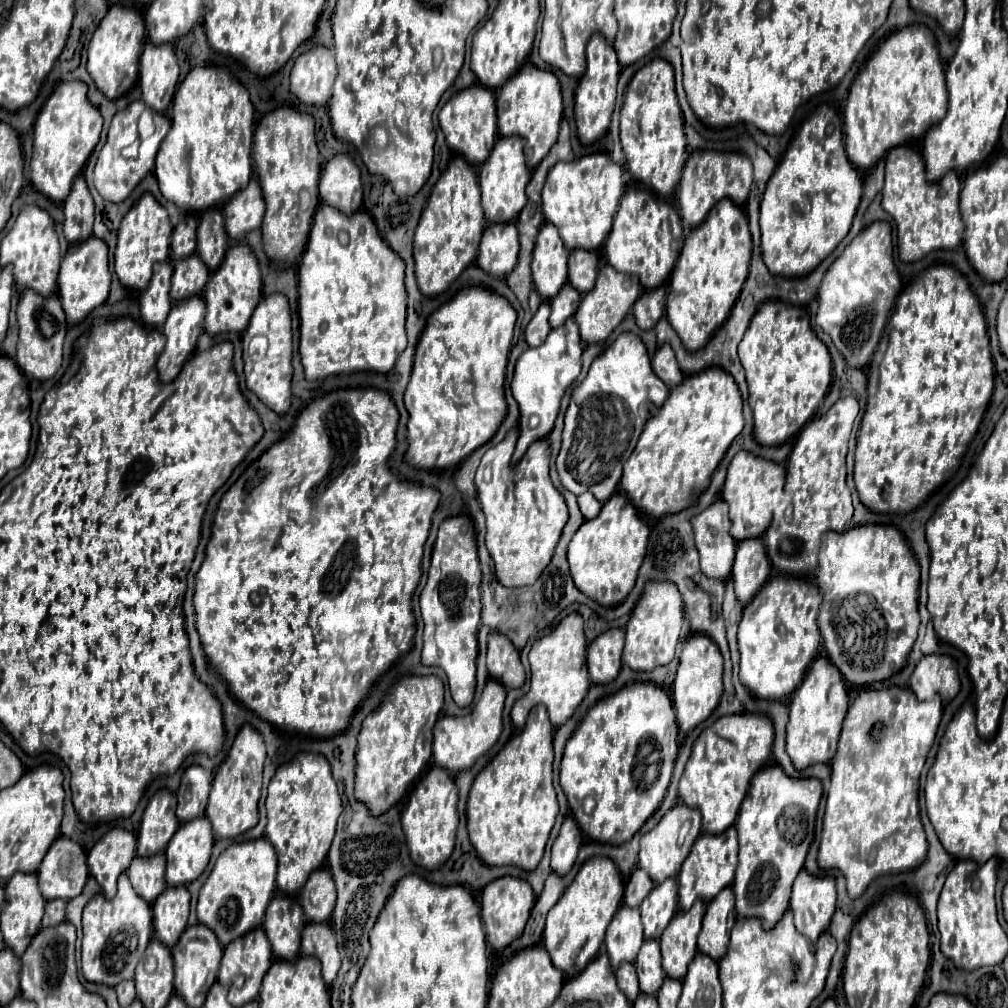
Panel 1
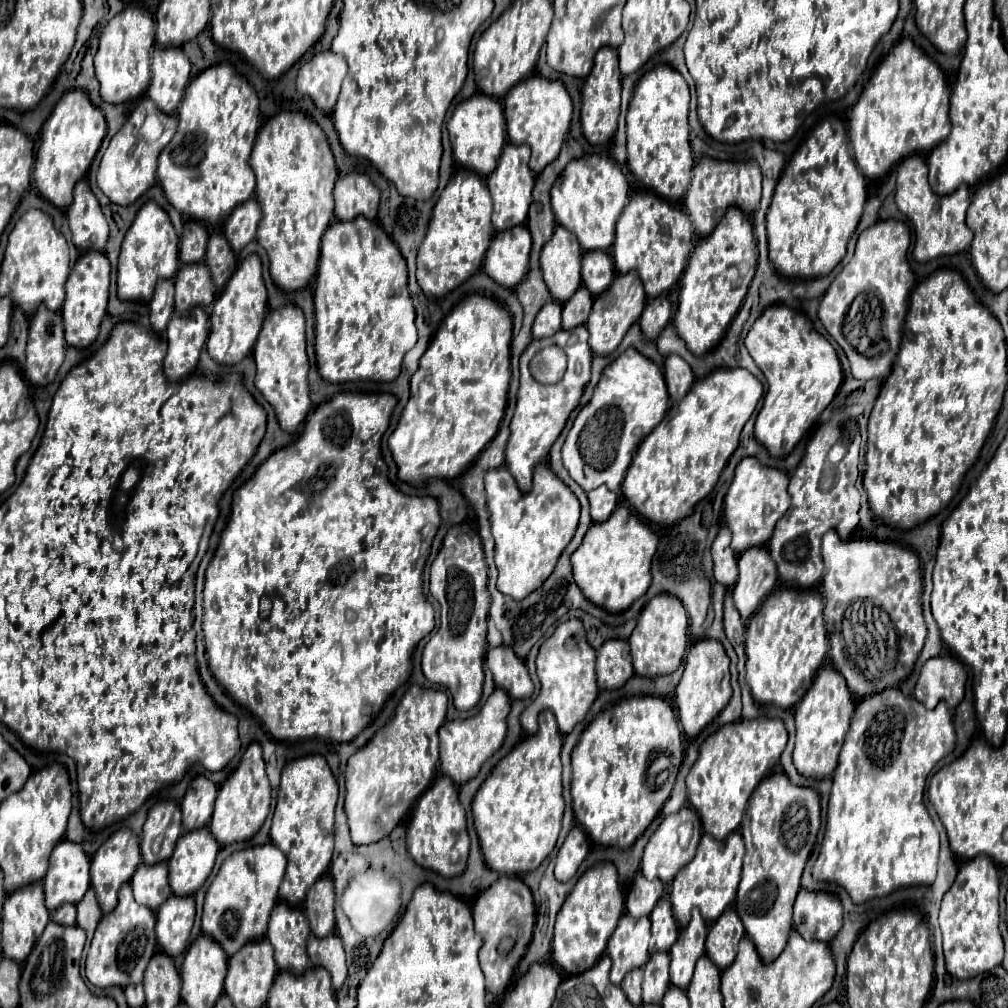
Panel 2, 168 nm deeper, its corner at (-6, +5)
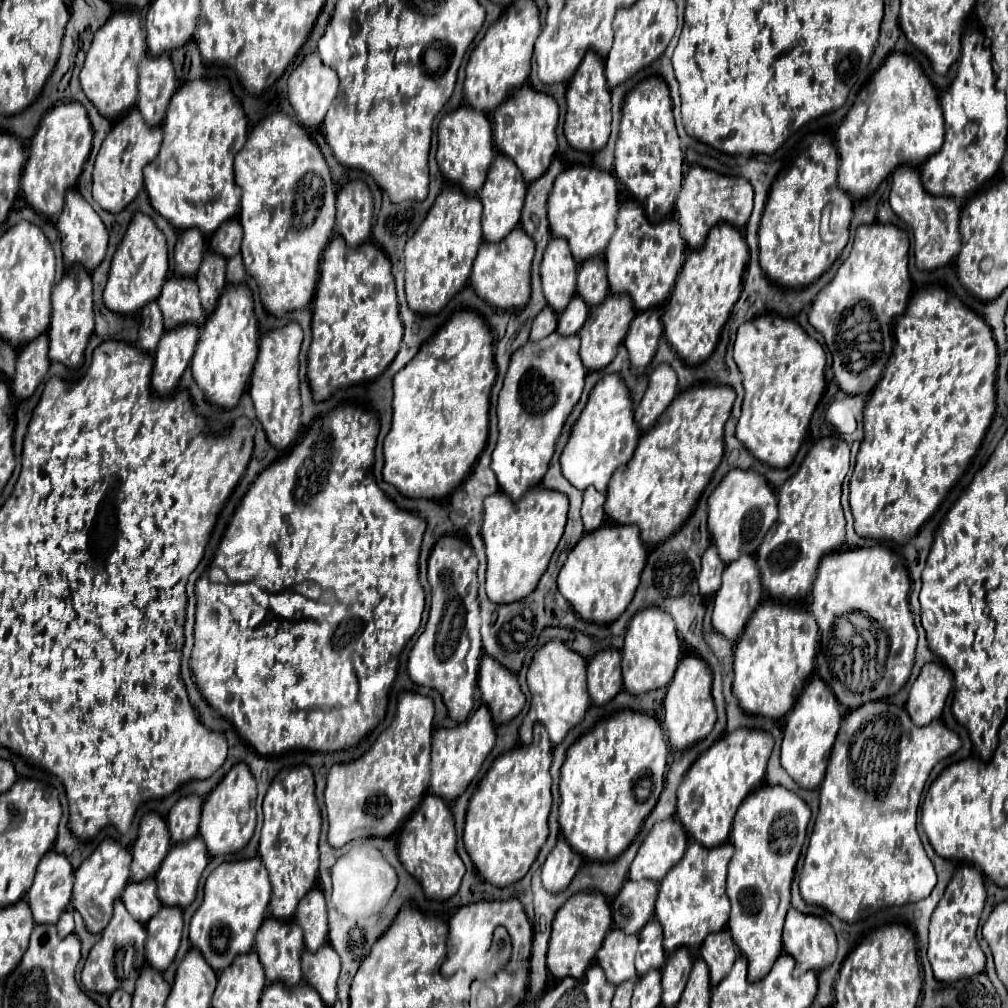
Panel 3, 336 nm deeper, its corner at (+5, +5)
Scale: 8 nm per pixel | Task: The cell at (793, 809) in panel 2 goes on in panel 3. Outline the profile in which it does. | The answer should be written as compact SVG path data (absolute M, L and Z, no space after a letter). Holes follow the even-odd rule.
M762 786L738 808L730 842L734 856L728 868L726 894L732 904L728 930L748 960L748 980L764 978L782 954L782 926L790 908L790 886L810 822L808 804L784 786Z

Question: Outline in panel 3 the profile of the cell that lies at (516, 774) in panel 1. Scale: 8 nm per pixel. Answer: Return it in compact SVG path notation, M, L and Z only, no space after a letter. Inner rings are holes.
M536 724L532 744L498 756L468 804L464 848L478 874L498 888L522 880L548 838L548 814L552 808L550 764L552 742L546 728Z

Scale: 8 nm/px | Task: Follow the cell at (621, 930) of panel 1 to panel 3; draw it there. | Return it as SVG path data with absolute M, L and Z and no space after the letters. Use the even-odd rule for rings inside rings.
M610 930L602 948L596 954L598 964L606 972L606 980L618 986L624 980L636 978L634 958L638 952L638 936L628 936L618 930Z

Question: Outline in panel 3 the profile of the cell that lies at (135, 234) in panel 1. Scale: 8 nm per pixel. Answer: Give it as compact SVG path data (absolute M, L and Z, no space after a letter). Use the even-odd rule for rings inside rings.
M136 214L114 254L108 284L104 288L104 304L116 314L132 314L144 308L148 302L160 296L160 288L168 272L168 248L164 234L156 228L154 220L144 214Z

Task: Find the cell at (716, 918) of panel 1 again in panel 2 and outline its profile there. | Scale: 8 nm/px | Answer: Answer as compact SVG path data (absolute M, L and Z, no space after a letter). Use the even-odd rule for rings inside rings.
M731 906L731 908L727 908L727 912L723 912L723 916L719 916L719 920L715 920L709 926L705 952L723 970L735 958L737 944L743 936L745 936L745 928L743 928L741 918L737 916L735 908Z

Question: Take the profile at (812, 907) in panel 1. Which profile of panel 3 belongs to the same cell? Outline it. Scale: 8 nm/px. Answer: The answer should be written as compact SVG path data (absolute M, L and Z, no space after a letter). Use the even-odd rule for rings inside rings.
M790 908L784 924L784 952L794 958L798 968L822 972L836 960L836 934L832 926L818 916L800 914Z

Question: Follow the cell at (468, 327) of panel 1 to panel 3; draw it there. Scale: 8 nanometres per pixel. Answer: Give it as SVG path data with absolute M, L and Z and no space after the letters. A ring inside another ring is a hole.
M456 312L444 328L420 348L420 356L394 376L394 418L392 428L384 438L384 480L402 496L424 496L428 500L442 500L460 486L472 472L488 440L488 406L494 378L496 366L490 328L476 312Z

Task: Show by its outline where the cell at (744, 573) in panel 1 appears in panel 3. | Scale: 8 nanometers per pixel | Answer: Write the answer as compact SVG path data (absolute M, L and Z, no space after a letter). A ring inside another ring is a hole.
M740 556L738 560L734 560L732 564L726 566L724 576L722 576L722 586L716 592L714 598L714 612L712 612L712 628L722 634L726 640L736 642L748 622L748 618L752 616L752 612L756 610L756 606L760 604L762 598L762 584L760 584L760 570L756 568L756 562L752 556Z

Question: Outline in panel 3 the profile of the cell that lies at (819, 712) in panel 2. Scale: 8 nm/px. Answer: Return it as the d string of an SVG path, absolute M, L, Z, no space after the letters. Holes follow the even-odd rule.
M814 676L804 688L800 700L796 702L796 708L788 712L782 740L782 766L800 788L814 790L822 784L828 756L840 728L840 720L842 720L842 708L838 700L832 696L830 688L818 676Z

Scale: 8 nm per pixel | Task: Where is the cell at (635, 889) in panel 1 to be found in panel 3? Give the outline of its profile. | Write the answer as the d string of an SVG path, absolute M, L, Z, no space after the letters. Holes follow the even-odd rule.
M628 880L612 902L612 920L624 934L640 934L640 928L654 916L658 886L650 880Z

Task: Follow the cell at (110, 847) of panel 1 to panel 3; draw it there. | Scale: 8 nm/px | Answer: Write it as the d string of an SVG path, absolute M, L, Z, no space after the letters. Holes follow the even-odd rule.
M104 840L90 858L86 858L80 868L76 870L76 882L74 882L74 892L72 892L72 906L80 912L80 916L84 918L86 930L92 934L98 934L104 930L104 926L110 922L112 918L112 906L114 902L122 896L128 880L130 880L130 862L132 856L126 848L122 848L118 842L114 840ZM94 900L100 908L102 908L102 920L94 920L88 910L86 910L86 902Z

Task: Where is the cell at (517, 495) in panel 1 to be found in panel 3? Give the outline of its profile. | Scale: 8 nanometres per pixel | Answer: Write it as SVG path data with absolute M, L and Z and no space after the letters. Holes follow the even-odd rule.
M536 486L528 490L520 502L512 502L504 492L496 492L484 500L482 538L488 556L486 592L494 604L512 604L536 590L550 558L564 534L568 498L560 492Z

